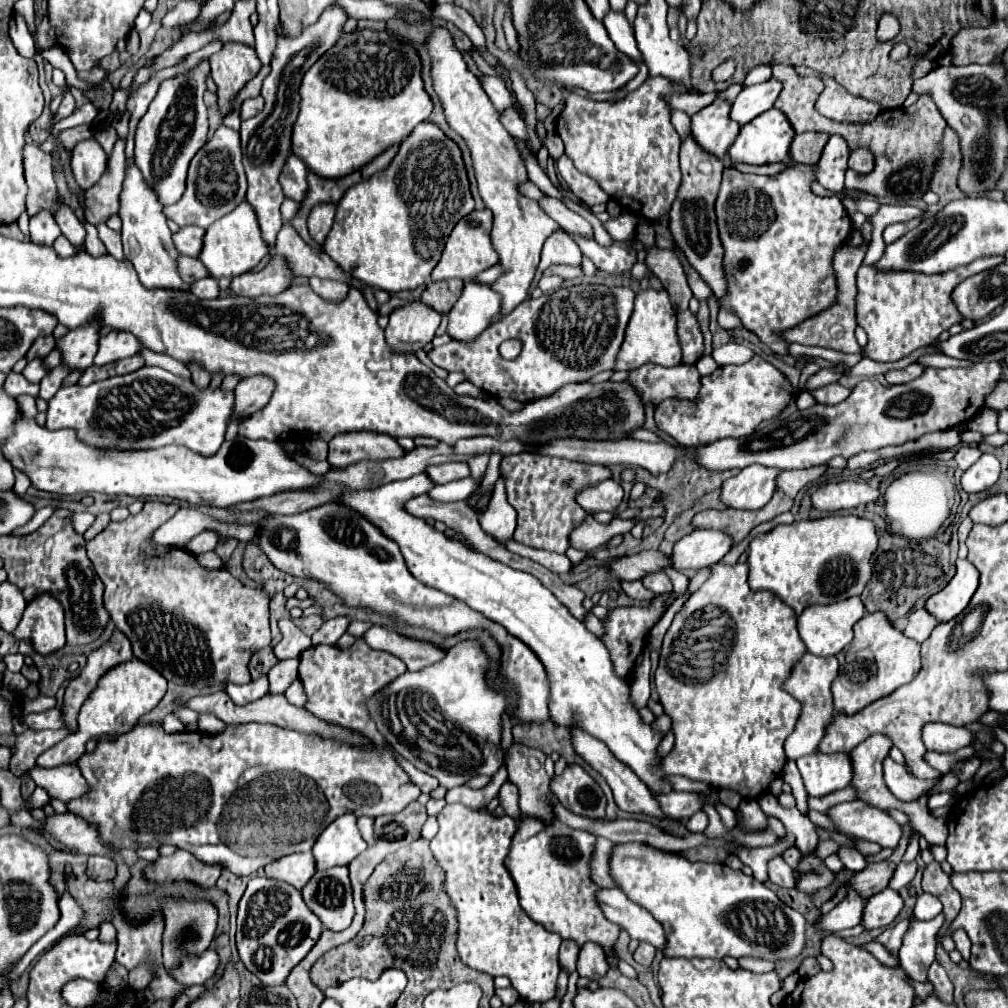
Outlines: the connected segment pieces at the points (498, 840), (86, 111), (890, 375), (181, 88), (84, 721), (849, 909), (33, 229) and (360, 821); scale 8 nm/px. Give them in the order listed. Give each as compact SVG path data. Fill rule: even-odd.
M447 804L439 814L439 832L431 840L431 852L445 872L445 892L457 910L457 952L459 958L473 970L489 976L507 976L513 988L525 1002L547 1002L555 996L555 984L559 974L559 946L561 936L547 932L541 924L531 920L519 904L513 878L503 866L509 852L511 838L515 834L515 822L511 816L493 818L485 810L471 810L463 804Z
M85 104L81 108L77 108L71 116L63 118L61 122L57 122L53 130L65 130L65 128L71 128L71 126L77 126L77 124L91 124L91 118L95 118L97 112L99 110L93 104Z
M915 362L915 364L911 364L911 366L903 368L903 370L891 370L891 372L887 372L885 378L887 378L889 384L905 384L905 382L911 382L911 380L919 378L919 376L923 374L923 370L925 370L925 368Z
M201 60L191 72L163 80L147 114L137 124L135 164L141 168L147 184L157 190L159 200L165 206L175 204L183 196L189 162L207 138L209 124L203 94L207 90L209 72L209 60Z
M137 658L119 664L117 668L109 668L109 672L105 672L105 676L101 676L101 680L97 682L97 688L89 694L89 700L85 700L85 704L81 706L81 712L77 716L79 722L77 734L71 734L53 748L45 750L37 758L37 766L53 768L61 764L75 764L79 756L85 752L83 748L87 740L97 740L103 734L121 736L129 732L137 724L137 720L165 696L165 692L167 692L167 680L153 666Z
M849 892L847 898L837 904L829 914L823 914L817 918L815 922L815 930L845 930L845 928L853 928L861 922L861 910L863 910L865 900L859 898L855 892Z
M39 212L37 216L33 216L29 220L29 232L31 232L31 242L47 244L47 246L51 246L53 240L61 234L51 212Z
M359 816L359 818L357 818L357 828L359 828L363 840L365 840L367 844L371 844L371 842L373 842L373 820L367 818L367 816Z

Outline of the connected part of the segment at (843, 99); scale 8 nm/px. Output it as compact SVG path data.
M797 66L795 72L799 76L819 76L825 84L825 90L821 92L821 96L815 102L815 108L819 114L833 118L833 120L841 120L841 122L853 122L853 124L865 124L875 120L875 116L881 112L879 104L873 104L865 98L857 98L851 96L843 86L839 86L833 78L823 76L813 72L807 66Z

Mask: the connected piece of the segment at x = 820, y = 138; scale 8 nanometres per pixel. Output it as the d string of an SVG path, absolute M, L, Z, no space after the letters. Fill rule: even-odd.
M803 132L793 136L793 144L789 146L789 158L799 164L815 164L821 156L821 150L827 142L827 134L819 132Z

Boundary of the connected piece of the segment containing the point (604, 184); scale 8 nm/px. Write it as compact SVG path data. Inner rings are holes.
M665 76L647 78L637 90L629 92L625 98L617 102L593 102L589 98L577 94L565 94L567 106L557 118L557 134L565 144L565 154L573 160L575 168L581 174L593 178L609 198L617 204L629 208L631 212L647 218L657 220L661 214L669 212L671 202L677 196L677 188L681 182L679 172L679 134L671 124L673 108L665 100L665 94L685 94L677 84L669 84Z

